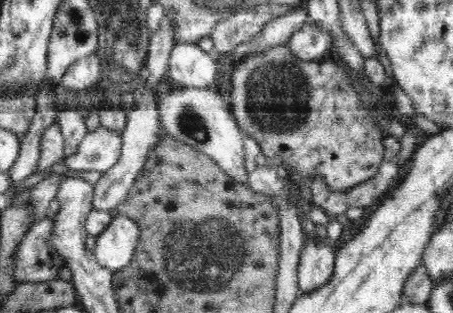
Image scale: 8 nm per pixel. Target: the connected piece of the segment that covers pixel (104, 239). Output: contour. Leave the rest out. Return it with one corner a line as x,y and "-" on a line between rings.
118,214
96,236
92,253
96,262
114,274
127,268
134,258
140,235
139,225
128,216

